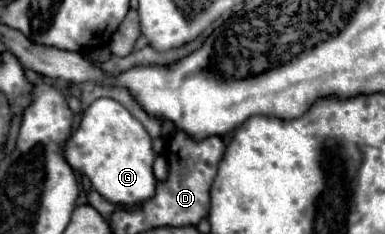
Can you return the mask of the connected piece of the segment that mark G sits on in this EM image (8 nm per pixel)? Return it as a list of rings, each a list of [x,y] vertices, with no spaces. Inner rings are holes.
[[[100,97],[86,107],[78,129],[64,143],[62,155],[76,173],[86,175],[92,187],[114,205],[136,207],[156,193],[150,135],[136,117],[110,97]]]

